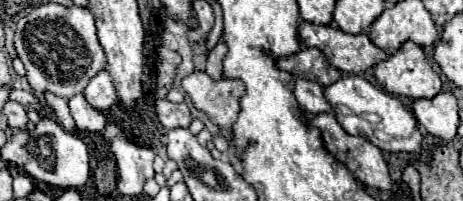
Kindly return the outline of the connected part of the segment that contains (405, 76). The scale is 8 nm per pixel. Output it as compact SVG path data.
M406 42L388 60L376 64L374 76L390 94L408 96L412 100L434 98L442 88L438 72L414 42Z

